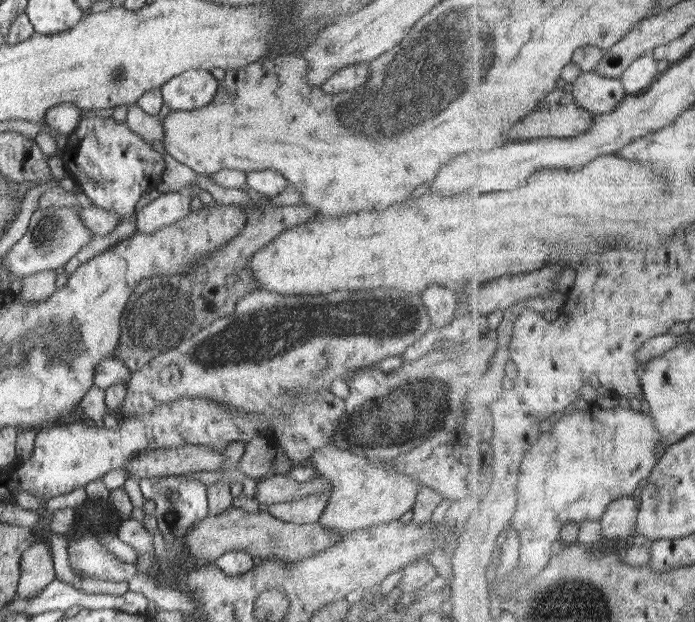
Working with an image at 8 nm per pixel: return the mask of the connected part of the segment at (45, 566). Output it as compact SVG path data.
M39 535L36 544L22 554L17 598L34 598L56 579L52 558L48 539Z

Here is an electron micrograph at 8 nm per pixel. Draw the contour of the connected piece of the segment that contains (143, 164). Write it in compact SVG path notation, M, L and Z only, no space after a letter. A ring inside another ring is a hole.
M112 117L108 119L82 118L75 130L69 134L61 159L66 175L83 188L93 204L119 214L121 220L133 216L140 206L142 193L148 188L156 188L160 185L166 169L166 161L152 148L150 142L144 141L140 135L132 132L126 123L116 123Z

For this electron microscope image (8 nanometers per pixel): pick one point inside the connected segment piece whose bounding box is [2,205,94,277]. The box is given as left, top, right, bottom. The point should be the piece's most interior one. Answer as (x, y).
(52, 239)

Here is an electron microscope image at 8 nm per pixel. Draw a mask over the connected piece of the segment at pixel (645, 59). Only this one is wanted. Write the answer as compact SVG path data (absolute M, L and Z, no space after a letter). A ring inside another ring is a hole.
M652 53L642 56L632 64L622 79L629 94L641 94L661 79L664 73L658 68L658 64L660 62L653 57Z

